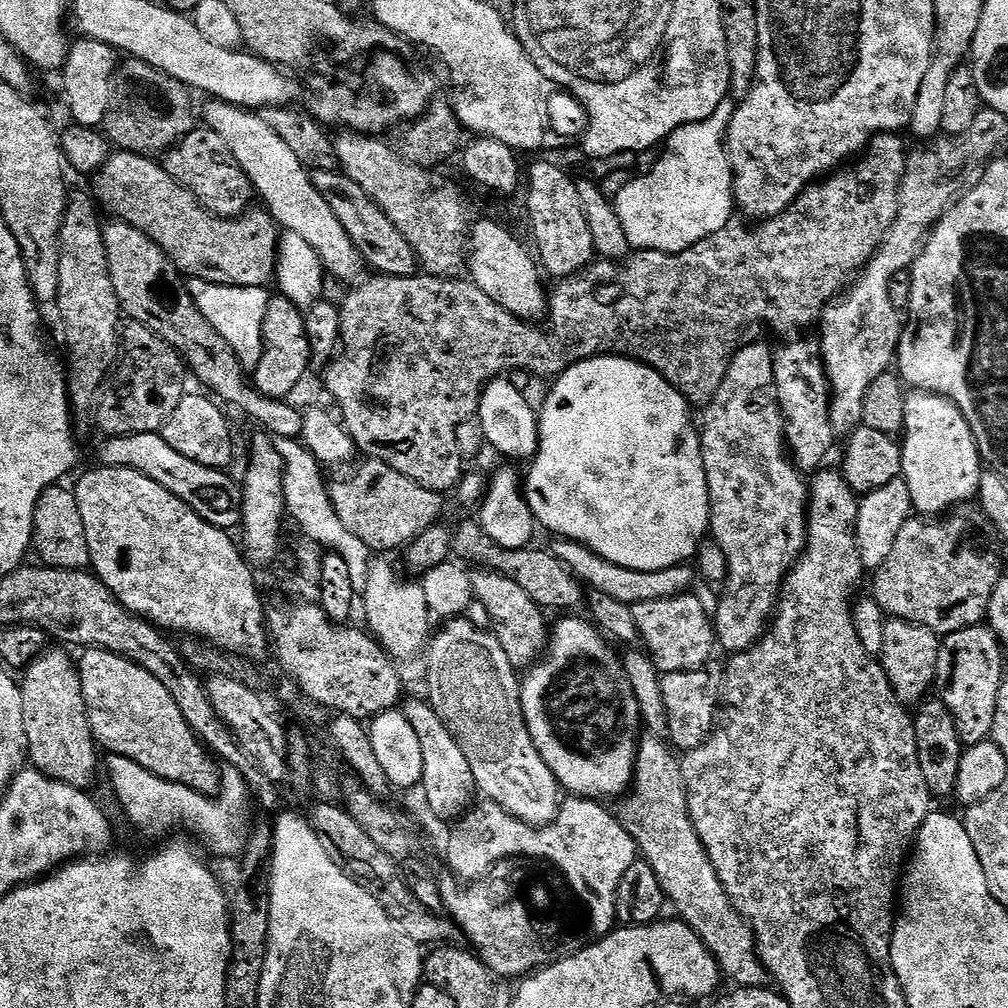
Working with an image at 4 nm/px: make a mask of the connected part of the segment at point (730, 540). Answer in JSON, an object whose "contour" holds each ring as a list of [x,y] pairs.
{"contour":[[[748,344],[736,349],[736,355],[732,357],[732,362],[726,372],[726,378],[719,387],[718,394],[703,409],[704,428],[699,429],[700,453],[704,459],[704,469],[706,470],[706,482],[708,483],[708,505],[710,506],[710,536],[716,541],[722,554],[726,554],[728,563],[728,582],[722,589],[724,597],[720,600],[716,612],[714,608],[714,631],[719,647],[724,647],[728,654],[745,652],[751,648],[769,627],[770,621],[776,611],[776,605],[780,599],[781,585],[788,578],[788,573],[792,571],[792,565],[800,557],[804,550],[804,543],[808,541],[808,489],[805,477],[802,475],[795,463],[786,455],[786,441],[784,439],[784,419],[780,413],[780,403],[776,401],[776,379],[774,378],[774,355],[773,349],[767,348],[764,344]]]}

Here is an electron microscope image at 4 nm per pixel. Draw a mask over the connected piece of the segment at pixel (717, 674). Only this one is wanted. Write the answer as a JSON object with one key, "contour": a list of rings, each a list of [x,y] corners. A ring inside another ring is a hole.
{"contour":[[[712,662],[698,670],[665,672],[661,675],[662,702],[666,706],[668,719],[667,739],[677,749],[689,752],[702,746],[713,736],[714,729],[717,727],[716,711],[721,711],[722,708],[724,674],[725,669],[721,665],[719,668],[716,662]]]}

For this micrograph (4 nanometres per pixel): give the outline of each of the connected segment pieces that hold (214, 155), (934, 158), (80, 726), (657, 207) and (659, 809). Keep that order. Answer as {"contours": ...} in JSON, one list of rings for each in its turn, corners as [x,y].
{"contours":[[[[197,126],[190,134],[183,136],[179,144],[163,153],[162,163],[166,174],[170,174],[170,178],[174,178],[183,188],[187,188],[189,192],[192,192],[198,203],[206,211],[212,212],[216,216],[235,218],[243,216],[245,212],[253,207],[254,189],[250,178],[244,173],[242,166],[234,158],[230,146],[226,146],[226,142],[222,142],[221,136],[210,127]]],[[[940,136],[928,146],[929,150],[912,150],[909,153],[900,182],[896,220],[888,235],[855,277],[851,287],[824,309],[819,321],[820,353],[824,356],[824,369],[828,372],[828,383],[832,389],[832,431],[837,437],[847,438],[863,425],[864,403],[870,386],[874,386],[882,373],[893,367],[900,341],[902,312],[891,306],[890,282],[898,271],[911,269],[932,225],[955,197],[953,188],[944,179],[948,172],[956,171],[968,156],[967,148],[958,143],[962,142],[953,143],[951,139]]],[[[63,647],[54,648],[27,665],[22,672],[24,680],[19,681],[28,760],[31,767],[51,780],[87,789],[96,779],[98,745],[92,736],[77,661],[71,660]]],[[[731,99],[723,100],[702,122],[687,124],[672,133],[663,145],[664,153],[660,161],[649,170],[645,176],[632,180],[617,196],[614,196],[614,205],[622,227],[626,230],[631,247],[636,250],[649,252],[681,252],[722,230],[734,216],[734,197],[732,195],[732,167],[728,161],[726,147],[726,133],[728,123],[732,121],[734,104]]],[[[648,734],[639,741],[636,749],[634,787],[630,795],[624,798],[629,800],[621,802],[618,819],[625,830],[636,839],[639,855],[651,866],[654,874],[658,874],[658,882],[662,886],[667,903],[671,907],[672,904],[676,907],[675,915],[699,934],[700,941],[708,947],[708,952],[718,962],[721,973],[727,979],[729,976],[733,980],[731,982],[733,985],[742,988],[765,987],[770,977],[759,954],[756,953],[756,936],[752,933],[748,921],[742,918],[740,911],[730,902],[718,878],[718,870],[714,870],[714,862],[710,862],[710,854],[706,854],[706,846],[702,846],[702,838],[698,838],[698,830],[694,830],[694,822],[690,818],[690,806],[686,798],[686,782],[680,765],[681,757],[675,754],[677,755],[659,736]]]]}

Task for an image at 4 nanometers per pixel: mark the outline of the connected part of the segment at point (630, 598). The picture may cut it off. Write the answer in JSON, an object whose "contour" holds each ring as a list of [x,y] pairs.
{"contour":[[[557,539],[550,551],[570,572],[592,590],[604,593],[614,600],[624,604],[634,605],[638,602],[657,601],[687,593],[693,582],[696,582],[695,567],[683,564],[678,567],[668,567],[658,571],[636,571],[628,567],[618,566],[601,558],[596,552],[589,550],[584,544],[574,540]]]}

